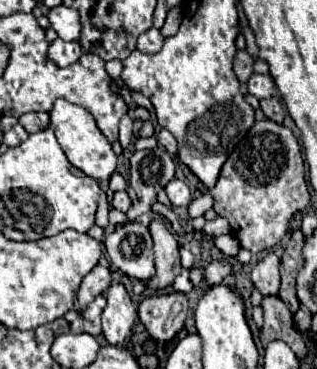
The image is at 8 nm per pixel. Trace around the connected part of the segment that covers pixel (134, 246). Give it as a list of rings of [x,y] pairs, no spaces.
[[[139,222],[117,226],[115,232],[105,238],[105,252],[129,278],[147,282],[155,274],[151,234]]]

